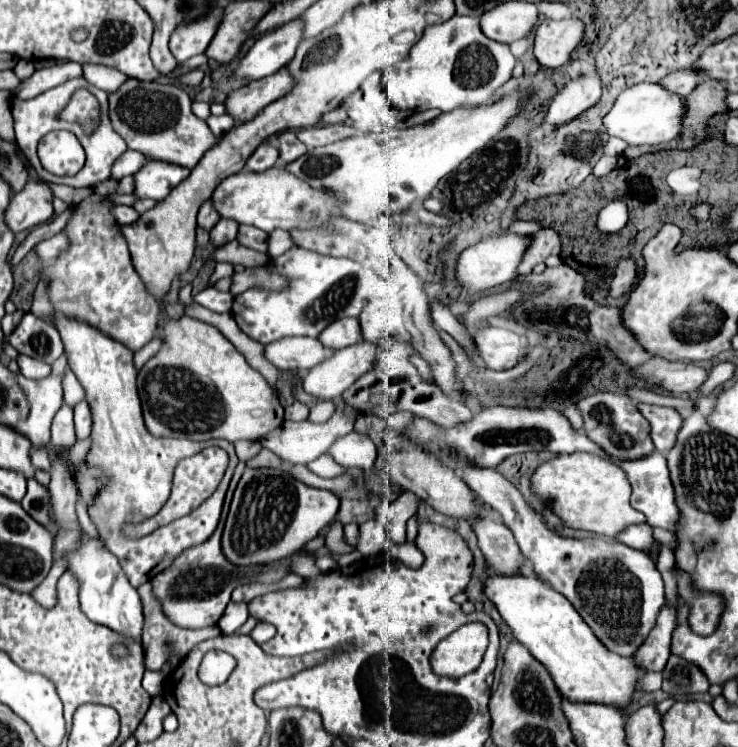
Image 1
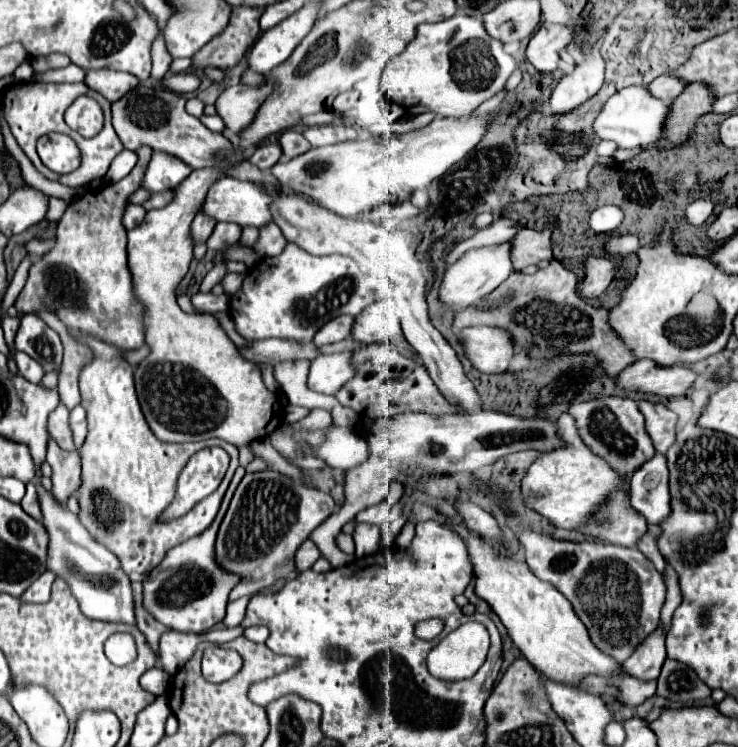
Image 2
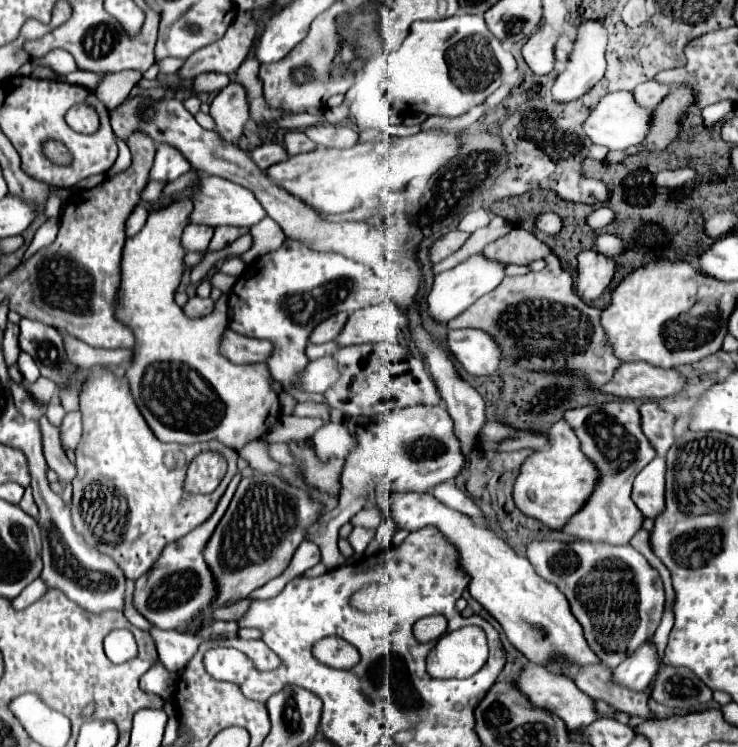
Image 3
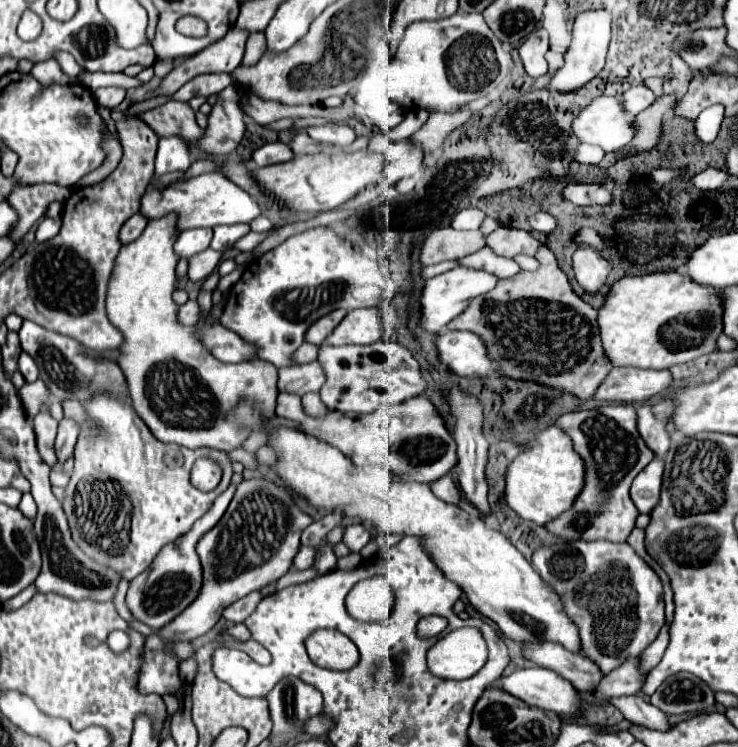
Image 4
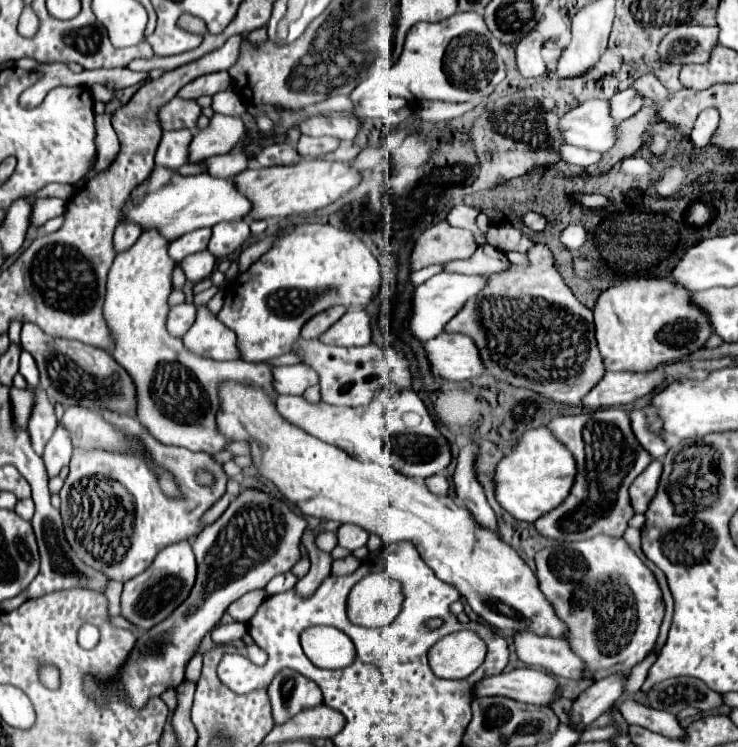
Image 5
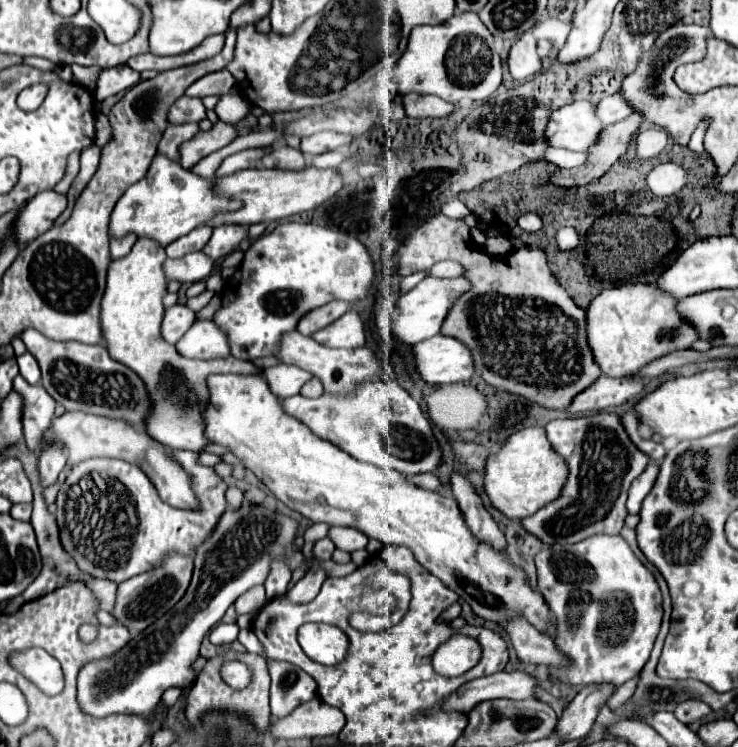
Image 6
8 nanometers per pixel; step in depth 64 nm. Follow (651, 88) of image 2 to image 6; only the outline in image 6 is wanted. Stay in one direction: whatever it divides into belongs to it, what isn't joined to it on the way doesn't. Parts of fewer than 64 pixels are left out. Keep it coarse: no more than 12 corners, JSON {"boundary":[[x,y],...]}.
{"boundary":[[622,96],[596,104],[596,116],[606,126],[624,120],[632,108]]}

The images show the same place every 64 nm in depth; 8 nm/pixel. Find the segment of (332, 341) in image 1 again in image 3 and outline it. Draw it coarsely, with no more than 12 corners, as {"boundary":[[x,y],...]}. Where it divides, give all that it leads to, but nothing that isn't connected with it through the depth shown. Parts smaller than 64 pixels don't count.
{"boundary":[[334,314],[312,330],[310,342],[324,344],[340,334],[348,314]]}

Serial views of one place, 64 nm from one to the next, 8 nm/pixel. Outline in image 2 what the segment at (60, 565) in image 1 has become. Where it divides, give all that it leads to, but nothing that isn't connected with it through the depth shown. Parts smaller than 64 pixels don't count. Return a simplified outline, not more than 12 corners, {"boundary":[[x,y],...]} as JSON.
{"boundary":[[44,572],[22,602],[48,602],[54,582],[52,572]]}

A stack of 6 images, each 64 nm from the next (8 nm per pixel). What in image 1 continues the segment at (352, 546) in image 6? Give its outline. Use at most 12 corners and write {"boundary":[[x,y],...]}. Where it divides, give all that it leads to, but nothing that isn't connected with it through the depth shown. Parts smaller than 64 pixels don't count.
{"boundary":[[380,520],[360,524],[356,550],[362,556],[390,552]]}

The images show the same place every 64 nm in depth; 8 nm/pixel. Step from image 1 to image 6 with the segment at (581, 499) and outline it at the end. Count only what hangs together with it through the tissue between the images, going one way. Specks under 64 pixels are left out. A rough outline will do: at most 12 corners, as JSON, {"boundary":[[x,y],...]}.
{"boundary":[[540,426],[508,436],[484,464],[484,492],[520,520],[568,476]]}

